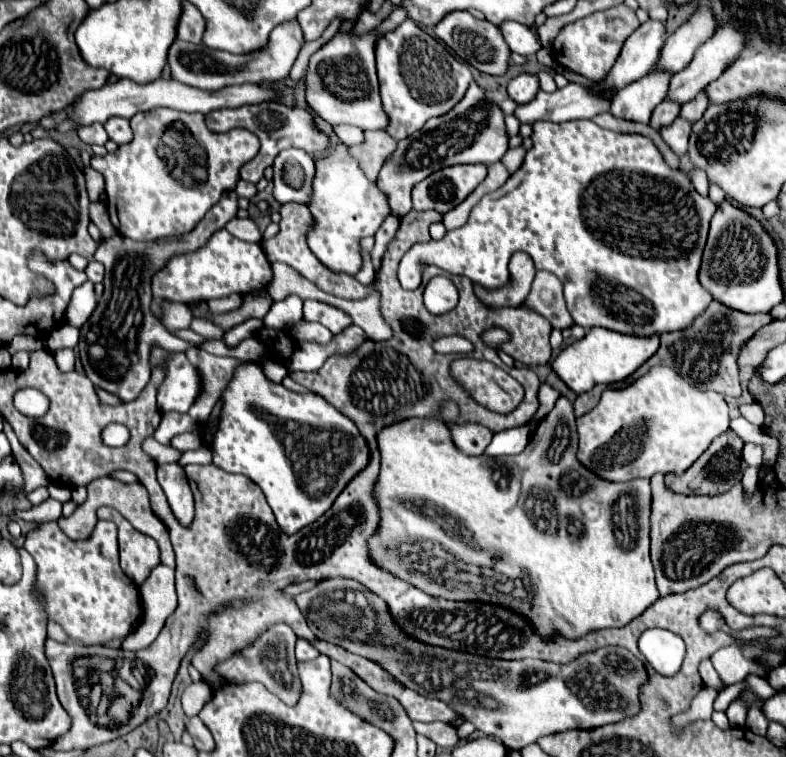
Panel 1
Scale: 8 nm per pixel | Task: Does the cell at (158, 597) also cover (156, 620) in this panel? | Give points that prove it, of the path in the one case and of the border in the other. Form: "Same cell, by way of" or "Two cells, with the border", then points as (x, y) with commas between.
Same cell, by way of (156, 609)

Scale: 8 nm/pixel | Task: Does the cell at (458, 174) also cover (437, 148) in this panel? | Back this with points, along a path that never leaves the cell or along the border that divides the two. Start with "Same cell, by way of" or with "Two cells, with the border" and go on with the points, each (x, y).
Two cells, with the border (413, 210), (413, 187), (423, 181), (423, 179), (430, 177), (435, 171), (460, 164), (487, 165)

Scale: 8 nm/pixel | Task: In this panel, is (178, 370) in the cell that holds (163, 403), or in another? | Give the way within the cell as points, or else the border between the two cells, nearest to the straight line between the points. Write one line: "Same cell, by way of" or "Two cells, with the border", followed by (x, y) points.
Same cell, by way of (175, 388)

